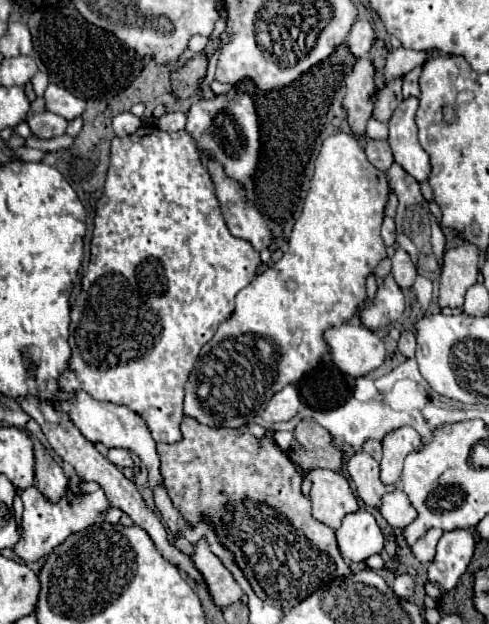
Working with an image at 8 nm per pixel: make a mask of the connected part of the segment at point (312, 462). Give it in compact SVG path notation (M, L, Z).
M302 419L294 431L304 451L290 453L290 459L306 473L322 465L342 465L342 451L330 439L330 433L312 419Z

